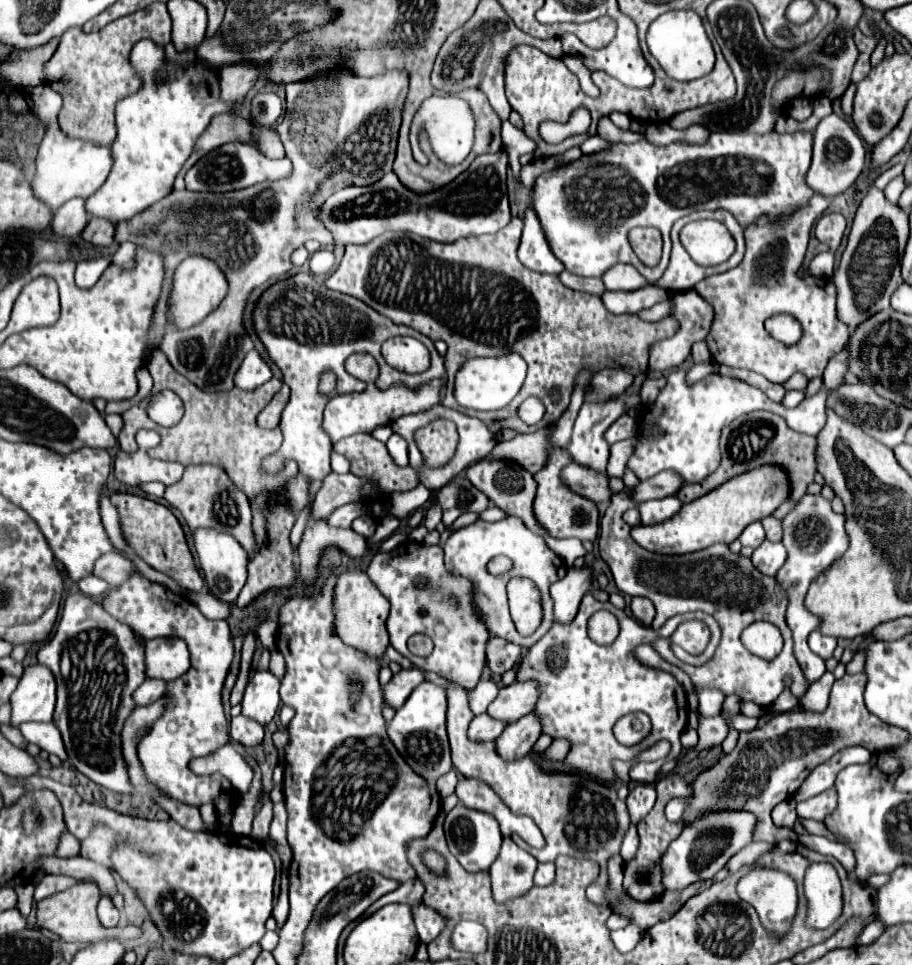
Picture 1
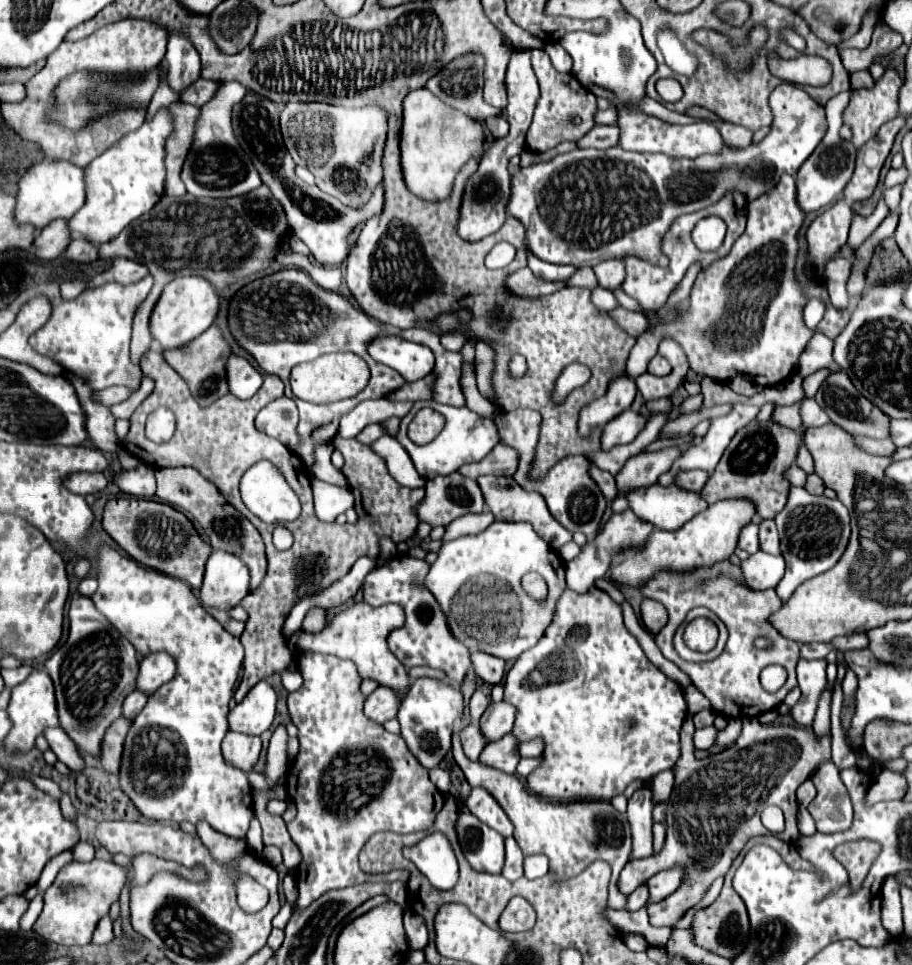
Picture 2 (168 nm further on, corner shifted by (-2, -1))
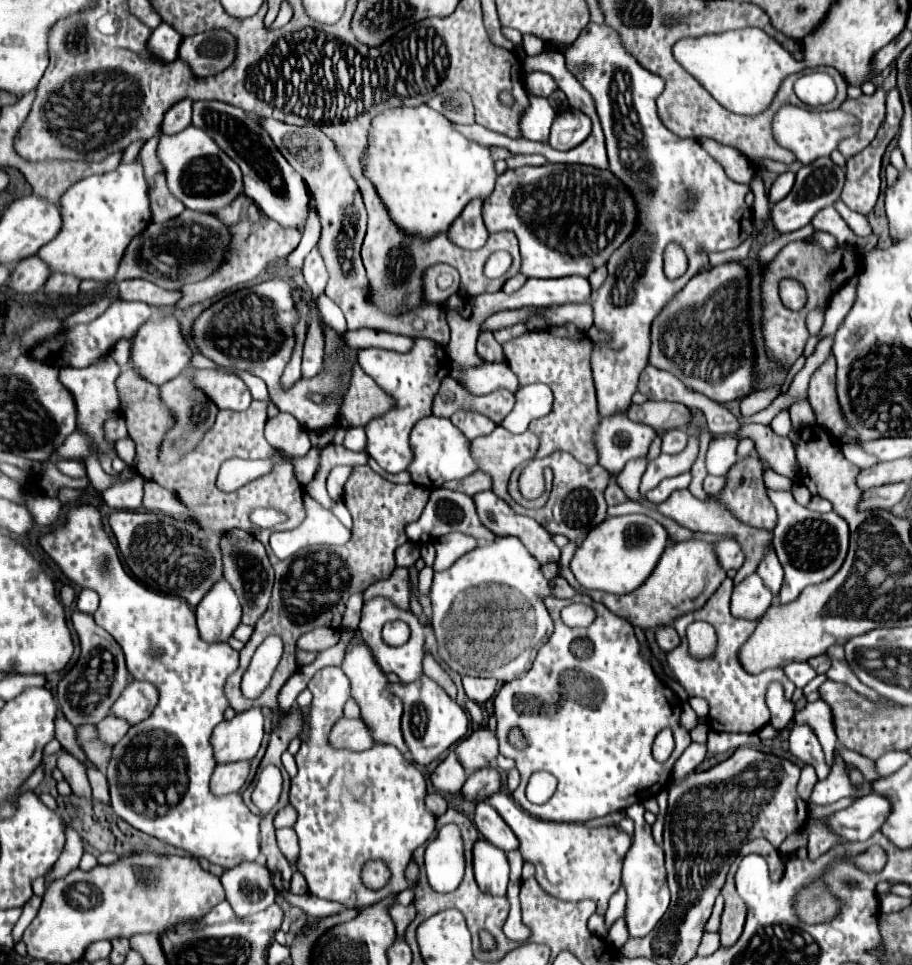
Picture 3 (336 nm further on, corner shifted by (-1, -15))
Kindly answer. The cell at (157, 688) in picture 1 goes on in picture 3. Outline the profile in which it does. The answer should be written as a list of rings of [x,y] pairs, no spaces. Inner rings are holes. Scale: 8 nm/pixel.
[[[106,717],[102,719],[102,723],[96,725],[98,733],[100,733],[100,739],[106,741],[108,745],[116,745],[130,729],[130,723],[124,721],[124,719],[118,719],[118,717]]]

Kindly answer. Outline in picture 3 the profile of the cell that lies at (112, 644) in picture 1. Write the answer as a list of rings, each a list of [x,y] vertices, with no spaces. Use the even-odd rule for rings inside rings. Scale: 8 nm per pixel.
[[[74,611],[72,625],[80,639],[80,659],[58,681],[56,699],[58,699],[60,711],[74,727],[80,727],[86,723],[98,725],[110,713],[110,707],[114,705],[114,701],[122,695],[124,687],[128,685],[130,673],[126,669],[126,661],[124,661],[124,653],[122,653],[120,645],[114,641],[114,637],[110,633],[106,633],[104,629],[100,629],[96,625],[92,615]]]

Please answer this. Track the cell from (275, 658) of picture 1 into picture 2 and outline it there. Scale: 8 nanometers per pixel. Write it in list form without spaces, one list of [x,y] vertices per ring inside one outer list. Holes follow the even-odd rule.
[[[283,671],[283,685],[287,691],[297,691],[303,685],[303,677],[299,673],[291,673],[291,671]]]

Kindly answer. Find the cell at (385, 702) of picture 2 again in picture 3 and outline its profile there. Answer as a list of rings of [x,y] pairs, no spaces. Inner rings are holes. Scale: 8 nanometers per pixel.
[[[342,719],[336,723],[330,743],[336,747],[346,747],[352,751],[366,751],[374,745],[374,737],[370,733],[370,727],[362,723],[362,719]]]

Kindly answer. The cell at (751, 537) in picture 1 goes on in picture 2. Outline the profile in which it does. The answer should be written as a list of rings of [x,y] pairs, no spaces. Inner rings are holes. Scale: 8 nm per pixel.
[[[747,523],[747,525],[741,529],[741,533],[739,533],[737,547],[745,549],[749,555],[757,553],[757,551],[759,551],[759,537],[757,537],[757,533],[759,533],[759,527],[757,527],[755,523]]]

